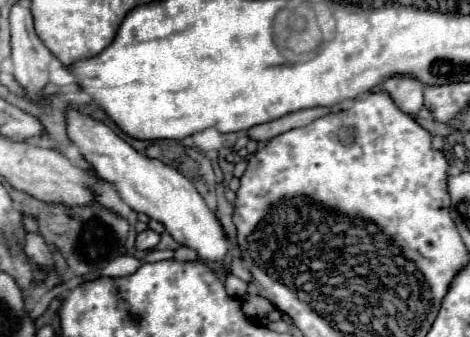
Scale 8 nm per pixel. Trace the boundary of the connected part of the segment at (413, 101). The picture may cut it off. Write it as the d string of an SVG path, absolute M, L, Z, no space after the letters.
M396 76L396 78L388 78L382 84L382 90L394 100L394 104L410 114L416 116L418 110L422 108L422 90L424 84L416 82L416 78L408 78L408 76Z

